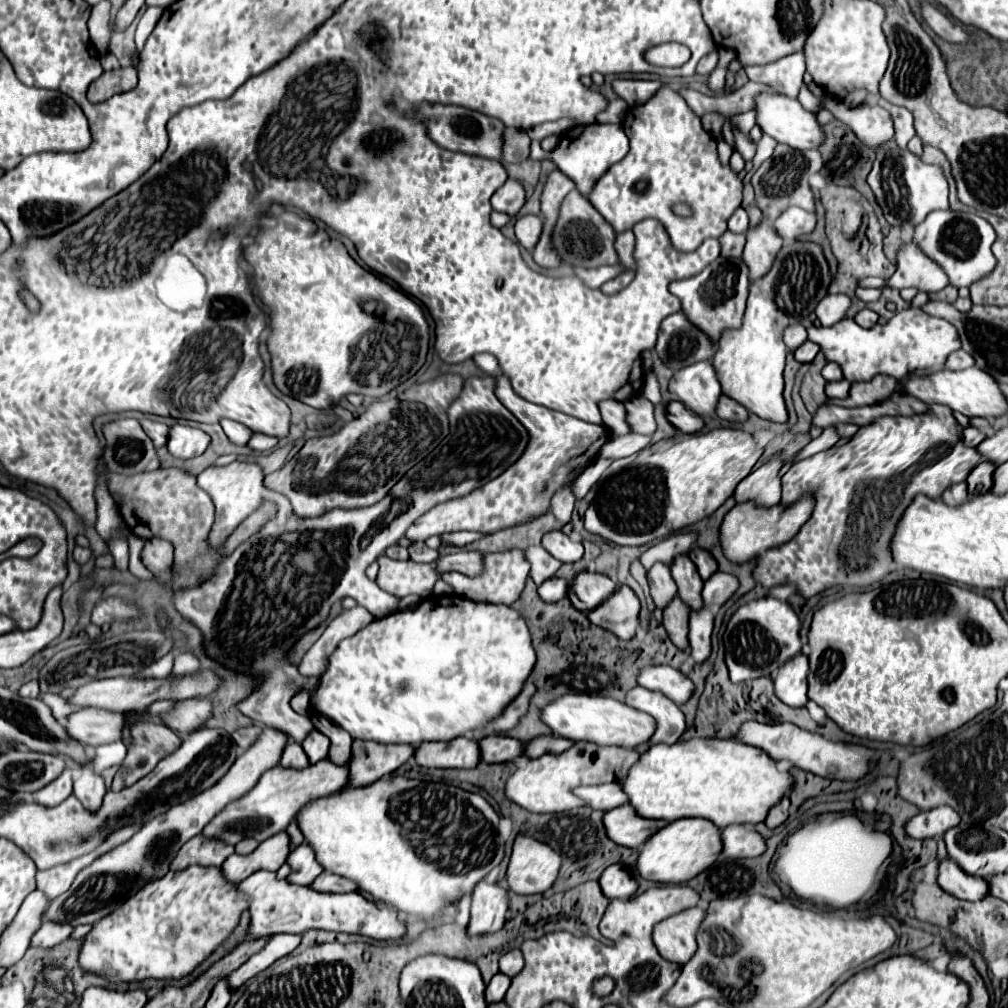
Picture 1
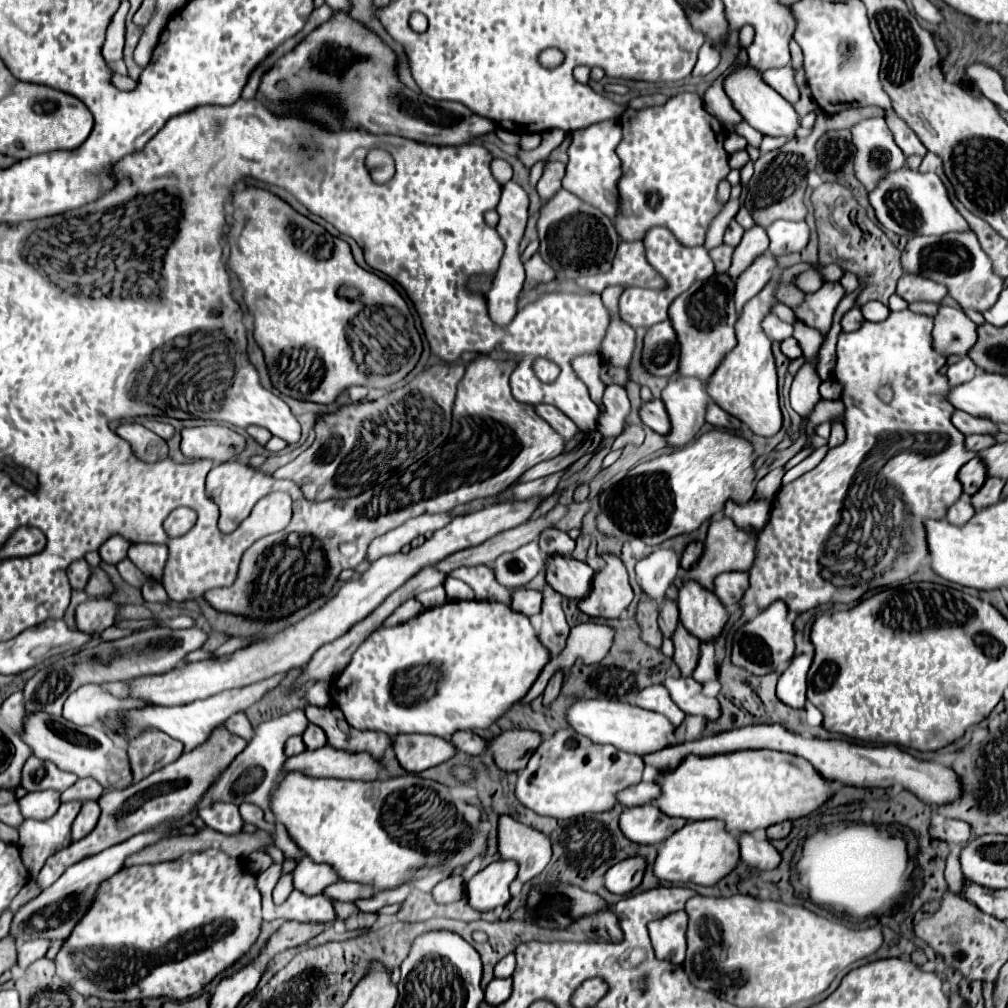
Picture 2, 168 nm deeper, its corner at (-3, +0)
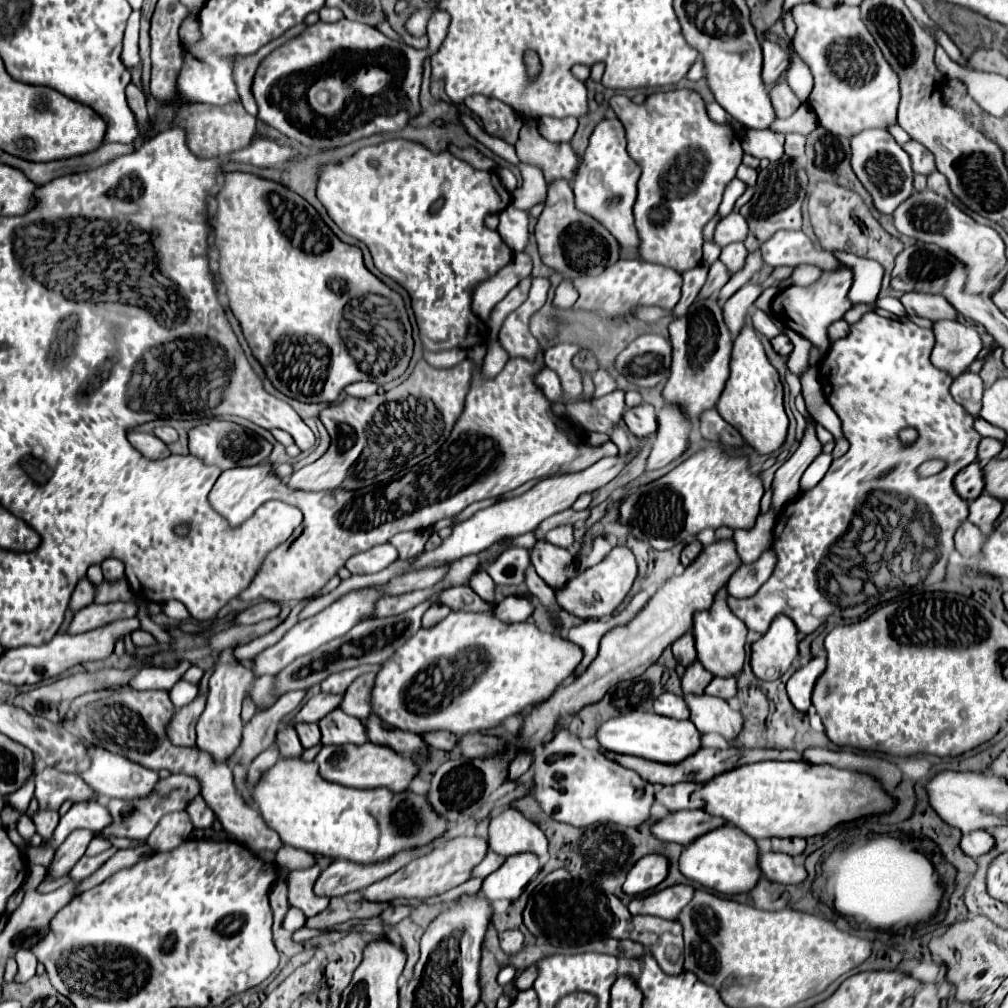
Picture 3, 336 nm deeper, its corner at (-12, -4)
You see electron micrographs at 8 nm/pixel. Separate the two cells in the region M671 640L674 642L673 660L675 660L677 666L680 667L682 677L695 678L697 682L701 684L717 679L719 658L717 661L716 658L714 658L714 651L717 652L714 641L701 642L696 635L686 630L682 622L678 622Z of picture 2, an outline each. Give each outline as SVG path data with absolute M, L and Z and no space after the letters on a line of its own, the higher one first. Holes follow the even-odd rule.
M678 622L671 640L674 642L673 660L680 667L682 677L691 677L698 664L702 642L686 630L682 622Z
M703 641L701 643L698 664L691 675L701 684L717 679L719 658L716 661L714 651L717 652L714 641Z

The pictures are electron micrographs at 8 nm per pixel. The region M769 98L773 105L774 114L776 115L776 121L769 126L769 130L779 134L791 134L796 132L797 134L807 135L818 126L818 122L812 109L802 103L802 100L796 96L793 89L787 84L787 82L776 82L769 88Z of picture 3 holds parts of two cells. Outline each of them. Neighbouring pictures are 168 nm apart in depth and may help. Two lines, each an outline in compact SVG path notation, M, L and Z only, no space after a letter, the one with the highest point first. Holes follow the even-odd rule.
M776 82L769 88L769 98L776 119L786 119L802 106L802 100L796 96L787 82Z
M802 103L802 106L796 113L793 113L792 116L786 119L776 119L768 129L784 135L793 132L807 135L817 126L818 122L814 112L812 112L812 109L806 103Z

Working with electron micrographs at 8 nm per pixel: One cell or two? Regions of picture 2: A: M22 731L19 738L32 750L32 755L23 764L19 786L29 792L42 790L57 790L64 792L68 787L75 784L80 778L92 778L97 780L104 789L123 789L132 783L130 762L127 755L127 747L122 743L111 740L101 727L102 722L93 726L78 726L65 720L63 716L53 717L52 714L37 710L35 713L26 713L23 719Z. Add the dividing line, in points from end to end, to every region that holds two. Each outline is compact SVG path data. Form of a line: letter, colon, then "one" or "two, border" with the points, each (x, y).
A: two, border (32, 755), (52, 761), (61, 769), (71, 771), (77, 778)

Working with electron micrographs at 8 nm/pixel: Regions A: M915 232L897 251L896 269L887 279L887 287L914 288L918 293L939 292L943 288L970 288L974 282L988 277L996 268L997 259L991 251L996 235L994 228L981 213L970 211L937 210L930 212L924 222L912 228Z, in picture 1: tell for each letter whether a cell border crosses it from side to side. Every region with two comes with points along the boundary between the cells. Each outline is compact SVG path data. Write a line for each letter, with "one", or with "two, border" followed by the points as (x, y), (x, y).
A: two, border (909, 239), (940, 267), (945, 274), (949, 287)

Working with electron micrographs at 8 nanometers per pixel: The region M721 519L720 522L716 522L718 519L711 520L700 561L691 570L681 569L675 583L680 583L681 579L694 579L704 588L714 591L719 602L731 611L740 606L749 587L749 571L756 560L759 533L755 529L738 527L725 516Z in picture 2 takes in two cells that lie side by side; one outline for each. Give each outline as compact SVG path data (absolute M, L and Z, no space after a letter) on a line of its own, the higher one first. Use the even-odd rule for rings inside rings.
M725 516L711 520L707 537L704 543L704 552L700 561L692 566L691 570L681 569L675 583L680 583L681 579L694 579L704 588L713 591L714 578L723 572L750 571L756 560L757 549L759 548L759 533L755 529L738 527L735 522Z
M749 571L723 572L714 578L713 591L719 602L728 610L740 606L749 587Z

